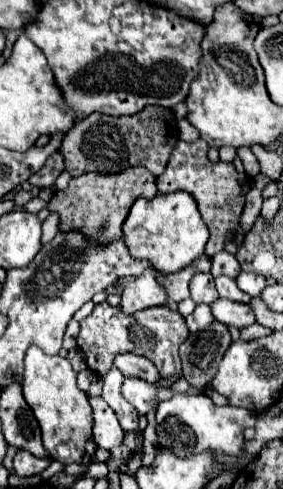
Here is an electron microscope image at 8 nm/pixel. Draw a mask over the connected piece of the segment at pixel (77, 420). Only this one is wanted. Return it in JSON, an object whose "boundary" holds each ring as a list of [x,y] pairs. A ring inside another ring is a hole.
{"boundary":[[[30,347],[26,353],[26,373],[24,373],[24,399],[32,407],[40,429],[42,443],[50,453],[50,459],[68,463],[82,463],[86,453],[86,441],[92,439],[92,409],[88,403],[88,395],[78,389],[76,373],[68,359],[58,355],[50,357],[42,353],[38,347]]]}

